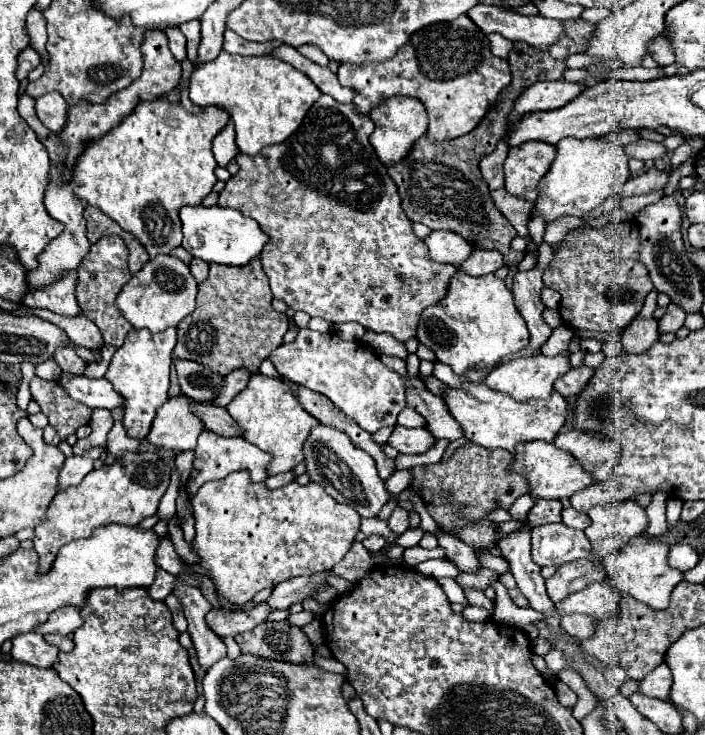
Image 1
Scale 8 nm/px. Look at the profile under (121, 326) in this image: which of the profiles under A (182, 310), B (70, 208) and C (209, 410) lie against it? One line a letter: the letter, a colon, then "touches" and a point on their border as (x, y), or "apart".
A: touches (118, 308)
B: touches (84, 258)
C: apart

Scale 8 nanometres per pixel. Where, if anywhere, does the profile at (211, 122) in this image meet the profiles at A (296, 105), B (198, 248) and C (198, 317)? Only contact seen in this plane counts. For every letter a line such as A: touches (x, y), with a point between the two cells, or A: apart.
A: touches (219, 108)
B: touches (181, 221)
C: apart

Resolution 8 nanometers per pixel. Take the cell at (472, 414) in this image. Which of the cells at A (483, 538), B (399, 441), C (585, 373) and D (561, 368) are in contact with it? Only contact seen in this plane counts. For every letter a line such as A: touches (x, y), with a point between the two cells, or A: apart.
A: touches (490, 449)
B: apart
C: touches (559, 393)
D: touches (514, 398)

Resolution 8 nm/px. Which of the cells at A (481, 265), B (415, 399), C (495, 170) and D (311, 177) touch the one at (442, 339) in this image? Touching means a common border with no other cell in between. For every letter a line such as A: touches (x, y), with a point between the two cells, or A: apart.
A: touches (473, 275)
B: apart
C: apart
D: touches (434, 305)

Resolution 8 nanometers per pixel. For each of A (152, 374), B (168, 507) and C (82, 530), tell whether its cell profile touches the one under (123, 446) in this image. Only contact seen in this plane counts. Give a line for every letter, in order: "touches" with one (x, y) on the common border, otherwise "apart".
A: touches (127, 433)
B: apart
C: touches (127, 452)

